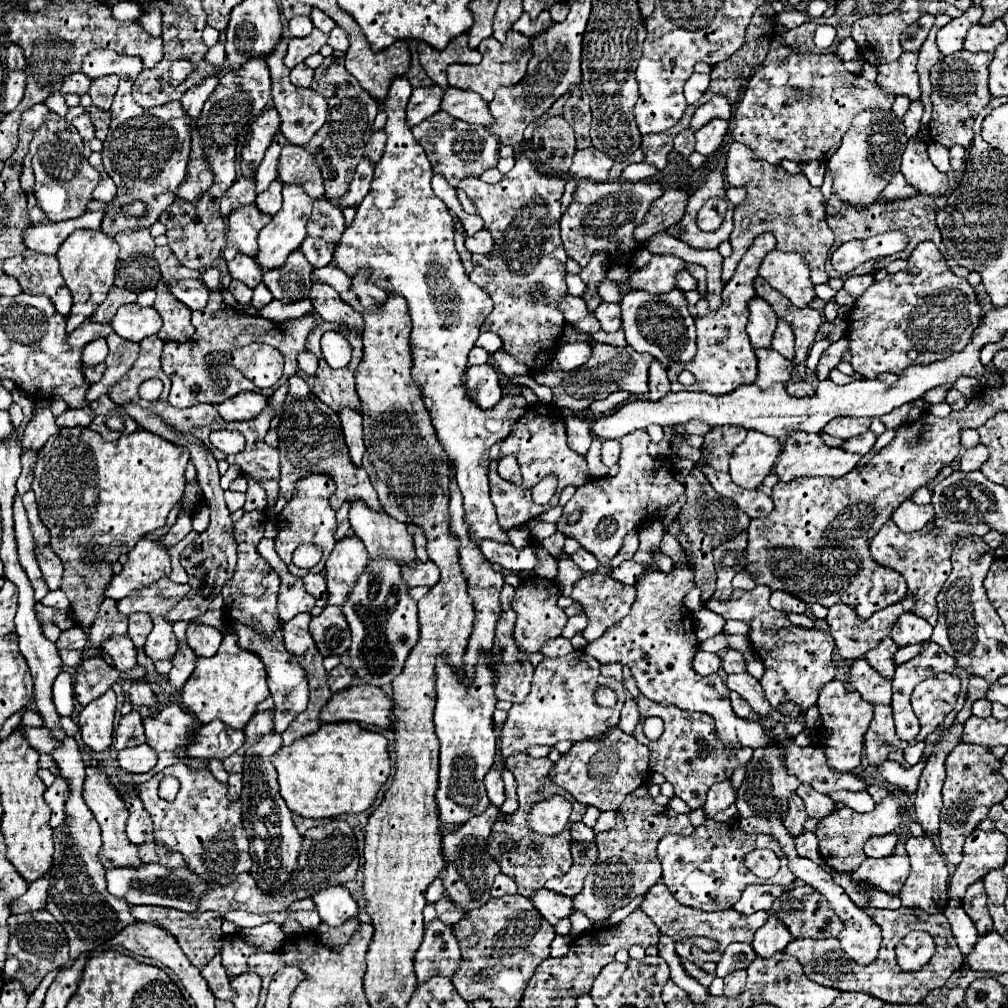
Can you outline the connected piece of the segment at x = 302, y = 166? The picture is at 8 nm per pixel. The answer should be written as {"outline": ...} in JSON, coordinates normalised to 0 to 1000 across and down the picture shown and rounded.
{"outline":[[[289,142],[281,144],[275,162],[275,172],[281,182],[299,182],[311,197],[320,193],[318,170],[311,160],[311,154],[301,146],[293,146]]]}

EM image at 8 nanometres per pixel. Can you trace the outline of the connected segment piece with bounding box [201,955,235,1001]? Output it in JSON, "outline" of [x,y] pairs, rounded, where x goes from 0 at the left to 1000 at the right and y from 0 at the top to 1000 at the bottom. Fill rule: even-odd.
{"outline":[[[213,947],[205,959],[199,963],[199,967],[203,969],[203,973],[207,975],[207,981],[211,983],[211,987],[215,991],[221,991],[221,993],[231,993],[233,991],[233,983],[229,981],[227,977],[227,969],[219,957],[219,947]]]}

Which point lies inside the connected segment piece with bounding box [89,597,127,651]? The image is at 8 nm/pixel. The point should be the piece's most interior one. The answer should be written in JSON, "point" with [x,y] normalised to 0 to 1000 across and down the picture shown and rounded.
{"point":[108,617]}

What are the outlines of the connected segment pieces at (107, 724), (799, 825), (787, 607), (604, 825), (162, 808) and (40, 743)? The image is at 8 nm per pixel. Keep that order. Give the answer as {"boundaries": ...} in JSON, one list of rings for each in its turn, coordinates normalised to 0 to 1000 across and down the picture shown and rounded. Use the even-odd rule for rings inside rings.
{"boundaries":[[[[106,684],[100,691],[90,695],[78,707],[80,733],[90,745],[104,745],[112,731],[112,711],[114,711],[114,686]]],[[[787,789],[783,800],[782,808],[777,813],[777,816],[786,830],[793,830],[797,826],[797,818],[799,818],[799,814],[802,812],[798,796],[791,789]]],[[[777,586],[765,588],[765,600],[777,608],[797,608],[801,604],[799,596],[793,596],[785,592],[785,588],[777,588]]],[[[596,807],[588,824],[590,826],[596,826],[596,824],[604,824],[606,820],[610,820],[610,813],[612,813],[612,807]]],[[[184,757],[168,759],[158,765],[150,775],[140,777],[138,787],[154,818],[154,836],[178,844],[186,860],[197,870],[201,870],[203,876],[223,880],[233,874],[235,868],[249,862],[247,832],[239,814],[239,793],[227,793],[227,779],[217,777],[205,761],[189,763]],[[162,769],[172,769],[180,777],[174,795],[164,795],[156,789],[158,775],[162,773]]],[[[25,721],[25,733],[33,743],[39,747],[51,747],[53,743],[59,741],[59,733],[51,731],[51,725],[45,721]]]]}

